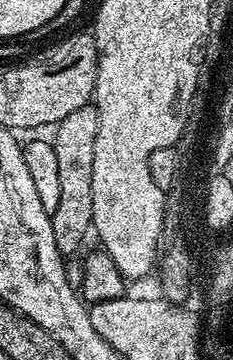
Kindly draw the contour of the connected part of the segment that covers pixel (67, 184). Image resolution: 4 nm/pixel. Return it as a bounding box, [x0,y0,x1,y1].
[51,104,99,256]

